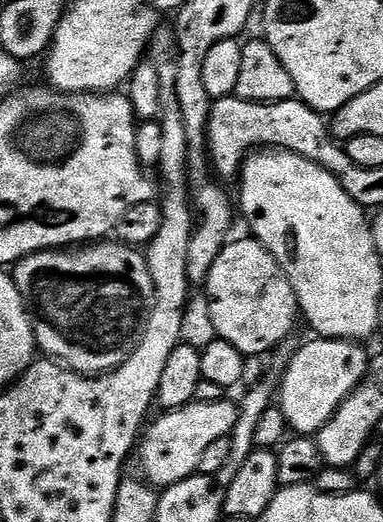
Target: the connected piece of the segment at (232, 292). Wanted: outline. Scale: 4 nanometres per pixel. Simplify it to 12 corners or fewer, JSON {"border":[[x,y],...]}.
{"border":[[230,241],[203,294],[215,332],[268,355],[299,322],[262,242]]}

